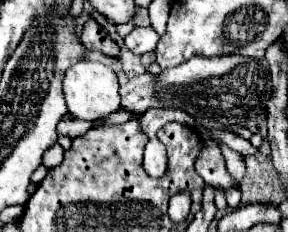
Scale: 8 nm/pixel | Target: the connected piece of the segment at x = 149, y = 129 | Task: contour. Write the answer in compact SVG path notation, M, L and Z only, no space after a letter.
M148 109L144 115L140 115L140 129L148 137L154 137L156 131L170 121L184 123L184 125L194 125L196 123L188 113L184 113L180 109Z

